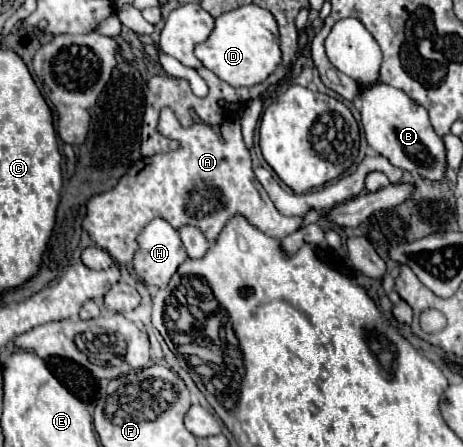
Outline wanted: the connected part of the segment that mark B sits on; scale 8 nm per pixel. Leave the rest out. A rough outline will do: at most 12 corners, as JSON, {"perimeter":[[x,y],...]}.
{"perimeter":[[359,19],[325,41],[331,63],[359,83],[367,143],[429,181],[445,147],[425,107],[379,83],[381,49]]}

